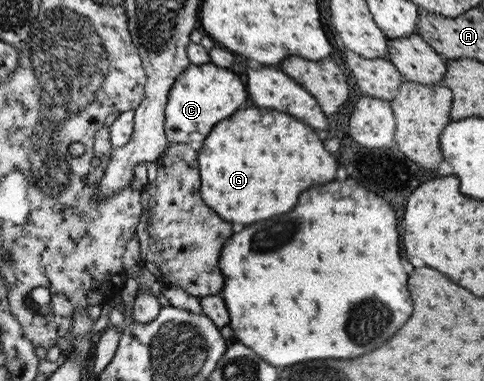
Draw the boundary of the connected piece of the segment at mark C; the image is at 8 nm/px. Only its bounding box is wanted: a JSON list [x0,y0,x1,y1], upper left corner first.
[163,63,247,145]

